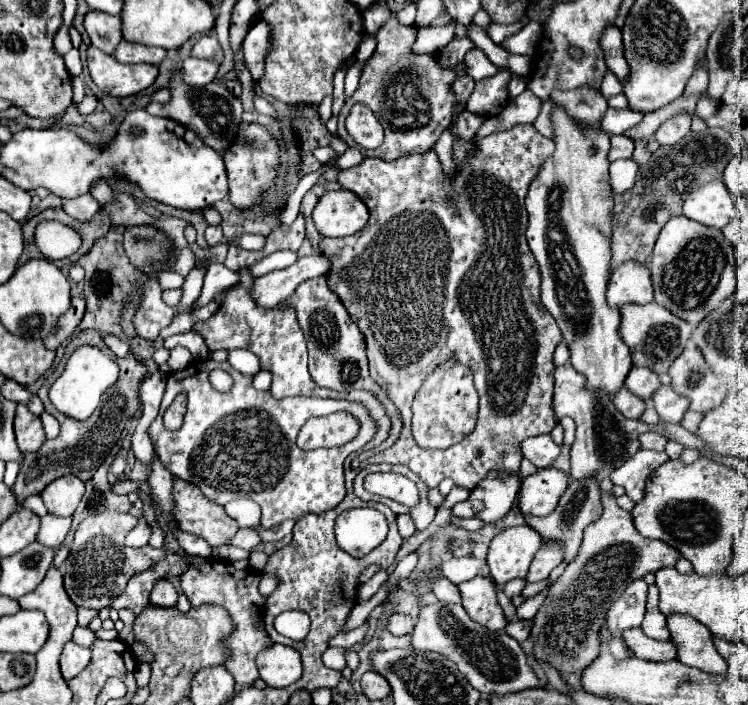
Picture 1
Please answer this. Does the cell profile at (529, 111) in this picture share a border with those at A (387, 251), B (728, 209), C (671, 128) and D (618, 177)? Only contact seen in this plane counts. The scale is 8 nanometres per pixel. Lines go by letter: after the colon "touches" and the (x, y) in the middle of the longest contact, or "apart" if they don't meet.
A: touches (504, 128)
B: apart
C: apart
D: apart

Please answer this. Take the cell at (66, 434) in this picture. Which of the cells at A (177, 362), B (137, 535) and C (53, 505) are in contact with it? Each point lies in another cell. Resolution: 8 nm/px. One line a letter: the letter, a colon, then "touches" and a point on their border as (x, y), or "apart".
A: apart
B: apart
C: touches (63, 476)

